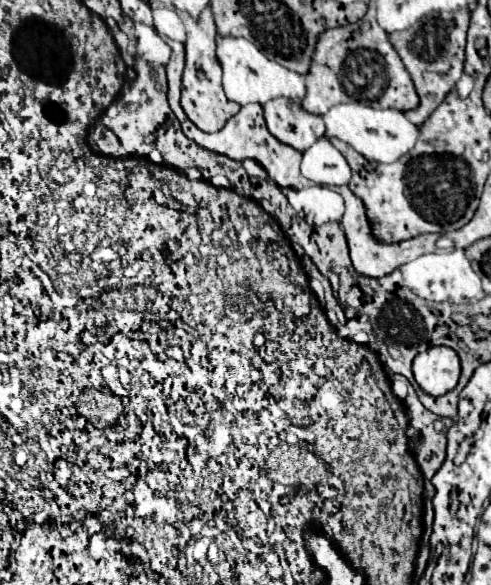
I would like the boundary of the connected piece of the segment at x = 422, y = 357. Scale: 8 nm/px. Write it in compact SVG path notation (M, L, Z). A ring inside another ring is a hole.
M432 346L414 358L412 372L426 394L442 396L458 384L460 360L452 348Z

